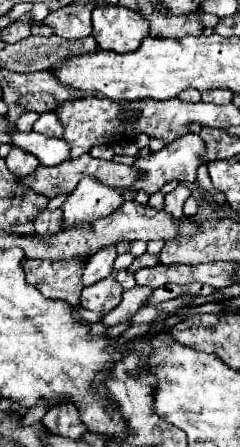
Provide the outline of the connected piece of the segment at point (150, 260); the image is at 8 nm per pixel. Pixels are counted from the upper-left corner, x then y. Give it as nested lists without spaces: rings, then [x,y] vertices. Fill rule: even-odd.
[[[142,254],[142,256],[138,256],[134,262],[132,262],[132,266],[128,268],[128,272],[130,274],[134,274],[138,268],[142,268],[142,266],[156,266],[158,264],[158,256],[154,256],[154,254]]]

